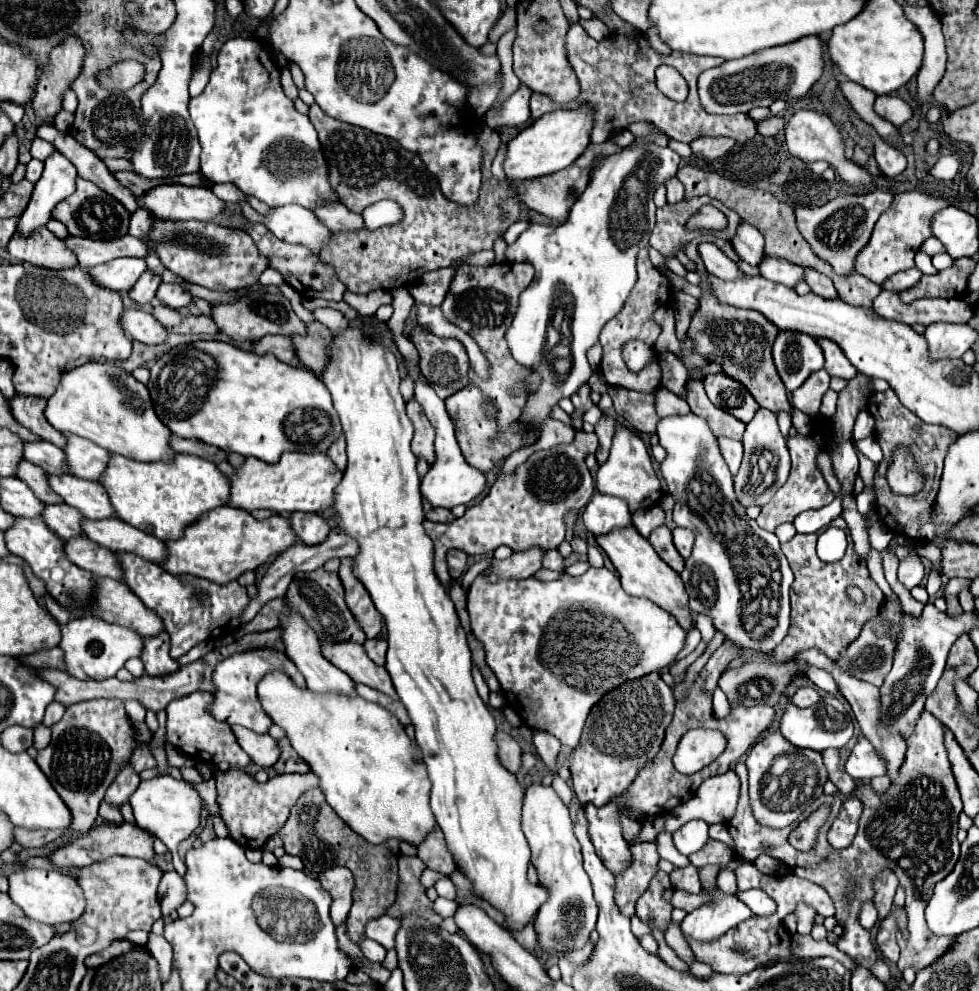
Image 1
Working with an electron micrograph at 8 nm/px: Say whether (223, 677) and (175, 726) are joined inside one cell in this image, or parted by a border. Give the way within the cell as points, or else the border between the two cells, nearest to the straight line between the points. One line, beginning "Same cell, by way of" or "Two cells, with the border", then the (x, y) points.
Two cells, with the border (213, 692), (213, 701), (207, 706), (206, 711), (210, 715), (212, 715), (214, 719), (217, 719), (218, 721), (224, 723), (229, 723), (231, 726)

